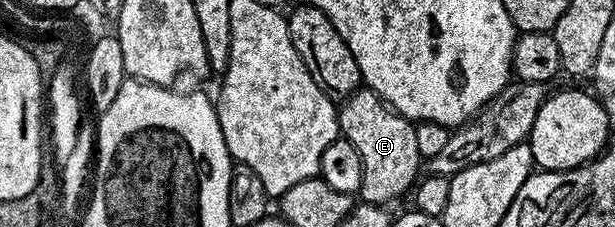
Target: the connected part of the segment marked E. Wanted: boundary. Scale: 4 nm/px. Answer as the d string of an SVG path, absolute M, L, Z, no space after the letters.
M362 87L340 102L337 124L340 136L346 137L355 151L359 151L359 159L363 159L363 183L359 194L362 202L388 206L389 201L414 188L419 177L417 168L423 165L419 146L415 144L414 122L390 109L375 91Z

